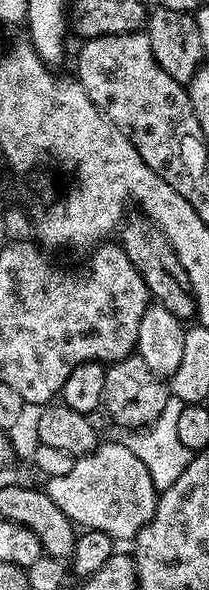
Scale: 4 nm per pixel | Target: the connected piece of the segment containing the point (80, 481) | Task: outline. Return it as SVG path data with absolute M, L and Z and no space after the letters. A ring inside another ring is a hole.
M107 442L100 443L93 452L78 457L67 474L50 476L45 482L45 491L57 506L67 514L69 520L78 527L99 530L116 541L126 542L136 539L139 530L153 520L159 489L151 480L150 471L139 458L130 450L128 443Z

